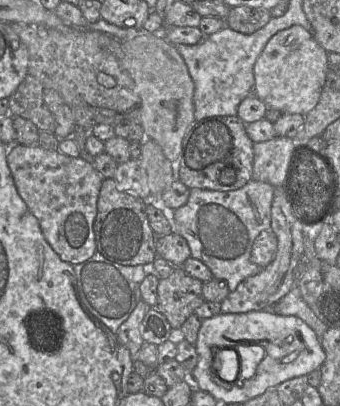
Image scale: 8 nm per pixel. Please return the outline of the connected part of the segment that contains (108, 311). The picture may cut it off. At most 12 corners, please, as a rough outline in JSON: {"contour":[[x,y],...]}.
{"contour":[[96,251],[74,265],[80,296],[114,334],[142,299],[144,265]]}

